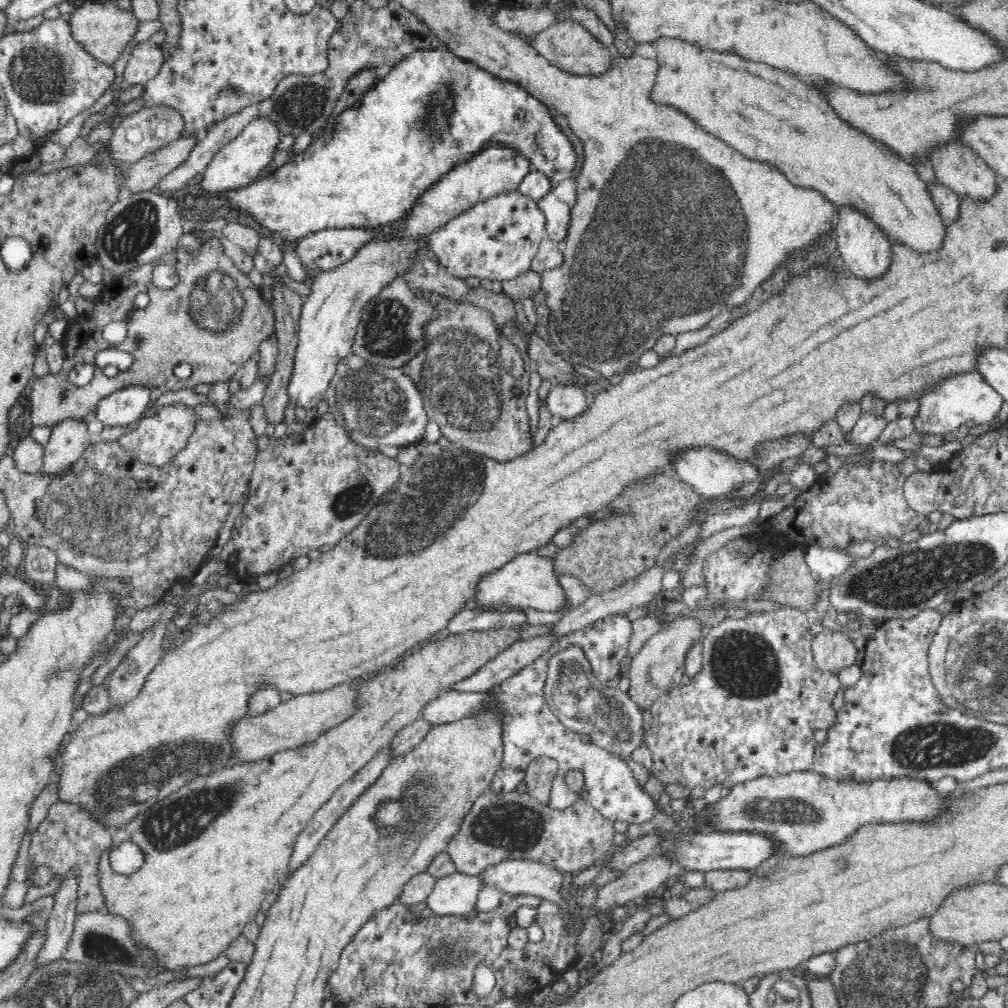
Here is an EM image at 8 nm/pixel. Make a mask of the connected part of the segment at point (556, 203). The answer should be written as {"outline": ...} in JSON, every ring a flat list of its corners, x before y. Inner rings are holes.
{"outline":[[551,192,539,204,547,215,547,237,562,245,572,230,572,206,562,202]]}

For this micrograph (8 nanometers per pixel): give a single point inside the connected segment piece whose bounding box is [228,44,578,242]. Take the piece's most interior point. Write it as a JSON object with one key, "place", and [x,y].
{"place":[434,111]}

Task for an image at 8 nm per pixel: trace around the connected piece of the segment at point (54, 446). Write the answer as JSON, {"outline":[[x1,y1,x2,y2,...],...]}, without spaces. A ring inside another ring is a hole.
{"outline":[[80,419,68,420,52,427,48,443,42,446,42,464,36,472,37,476,48,478,70,469,83,456,88,445,88,426]]}

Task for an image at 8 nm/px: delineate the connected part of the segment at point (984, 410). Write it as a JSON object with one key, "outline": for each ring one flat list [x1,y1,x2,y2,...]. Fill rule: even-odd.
{"outline":[[974,370,932,378,932,382,928,382,928,386,924,386,920,394,915,397,918,401,918,410,911,420,914,430,922,436,928,434,948,436,960,426,971,428,980,424,988,424,997,419,1003,403,1002,397,992,390]]}

